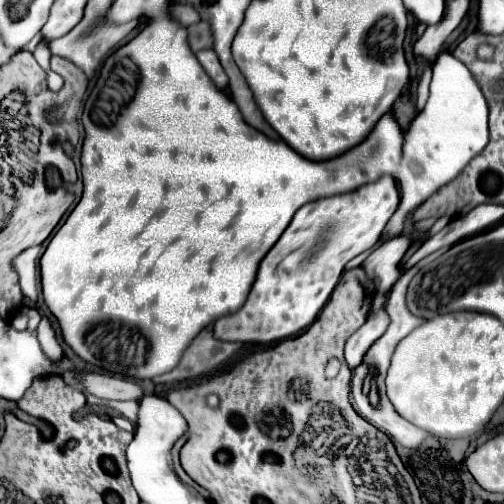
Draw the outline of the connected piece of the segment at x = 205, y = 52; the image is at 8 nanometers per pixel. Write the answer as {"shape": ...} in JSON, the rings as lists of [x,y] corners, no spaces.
{"shape":[[[202,49],[202,51],[196,53],[196,57],[200,59],[200,65],[210,75],[210,79],[214,81],[214,85],[218,89],[226,89],[228,87],[228,75],[224,73],[224,69],[222,69],[218,57],[216,57],[216,51],[214,49]]]}

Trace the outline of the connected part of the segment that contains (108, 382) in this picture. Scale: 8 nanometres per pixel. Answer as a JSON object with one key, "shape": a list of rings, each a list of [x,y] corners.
{"shape":[[[78,371],[84,387],[102,399],[116,399],[116,401],[140,401],[144,391],[140,385],[136,385],[132,379],[124,377],[110,377],[100,373],[82,373]]]}

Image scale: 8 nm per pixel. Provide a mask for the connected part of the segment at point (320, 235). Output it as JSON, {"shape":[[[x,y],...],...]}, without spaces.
{"shape":[[[384,175],[376,183],[362,185],[352,193],[300,207],[282,237],[262,259],[258,277],[240,311],[214,321],[214,337],[220,341],[272,343],[308,329],[334,291],[344,265],[380,239],[398,203],[396,181]]]}

